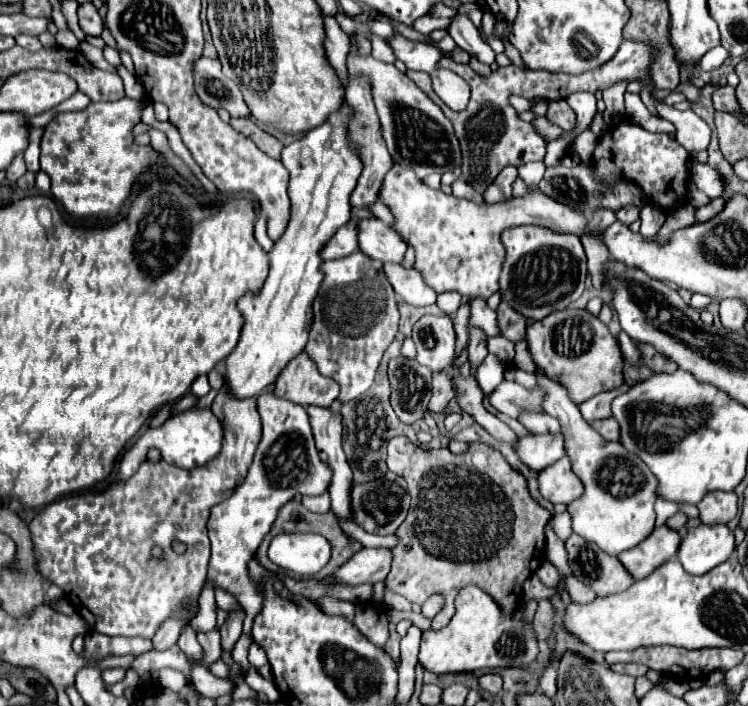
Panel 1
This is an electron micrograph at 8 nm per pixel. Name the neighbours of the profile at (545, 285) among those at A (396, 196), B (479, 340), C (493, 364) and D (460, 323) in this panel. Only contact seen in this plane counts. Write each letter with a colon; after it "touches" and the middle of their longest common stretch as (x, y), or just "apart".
A: touches (526, 224)
B: apart
C: apart
D: apart

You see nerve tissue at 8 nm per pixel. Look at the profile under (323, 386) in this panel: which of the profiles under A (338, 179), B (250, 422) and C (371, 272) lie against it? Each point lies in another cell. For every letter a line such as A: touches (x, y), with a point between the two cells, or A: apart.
A: touches (286, 364)
B: apart
C: touches (323, 374)

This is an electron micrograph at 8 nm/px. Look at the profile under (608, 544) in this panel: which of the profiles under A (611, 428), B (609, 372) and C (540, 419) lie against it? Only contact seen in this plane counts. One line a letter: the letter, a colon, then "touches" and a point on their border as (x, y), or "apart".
A: touches (600, 434)
B: touches (559, 384)
C: touches (555, 418)

